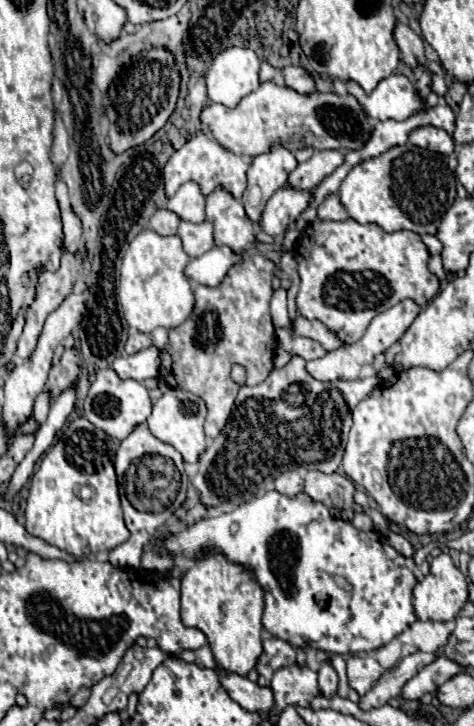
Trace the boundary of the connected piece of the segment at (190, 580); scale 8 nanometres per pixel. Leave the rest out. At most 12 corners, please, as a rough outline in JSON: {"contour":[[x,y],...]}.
{"contour":[[212,553],[182,577],[182,623],[226,673],[262,655],[264,595]]}

